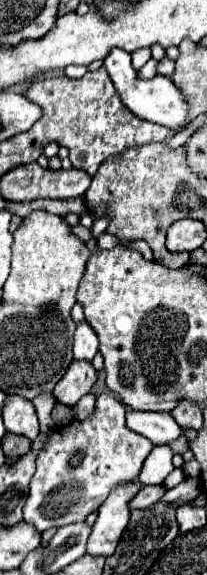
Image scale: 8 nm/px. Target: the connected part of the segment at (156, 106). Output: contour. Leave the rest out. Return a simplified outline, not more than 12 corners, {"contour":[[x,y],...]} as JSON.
{"contour":[[131,55],[104,58],[124,106],[170,130],[188,104],[166,76],[136,78]]}

